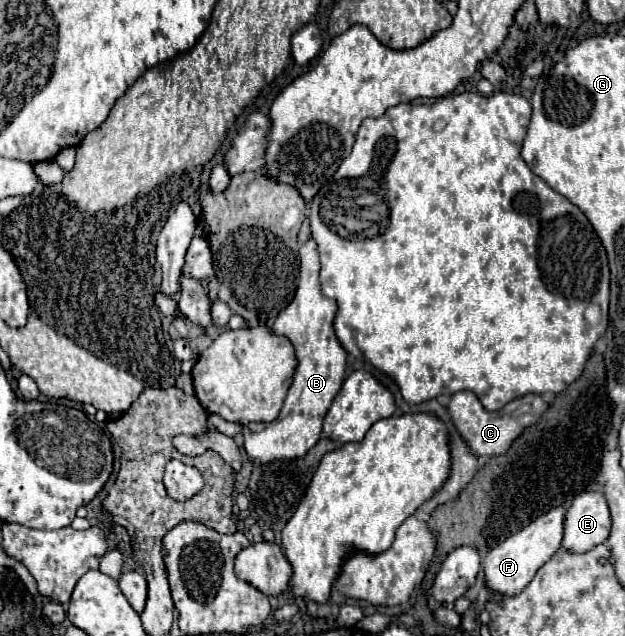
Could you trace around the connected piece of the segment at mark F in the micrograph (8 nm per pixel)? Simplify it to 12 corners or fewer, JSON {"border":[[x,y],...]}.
{"border":[[565,507],[507,537],[483,561],[491,593],[515,597],[561,547]]}

